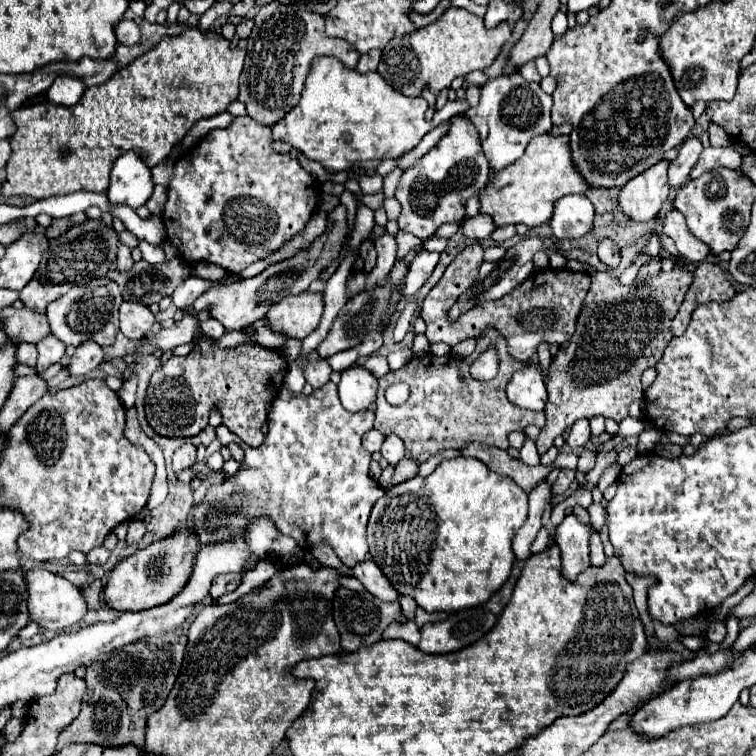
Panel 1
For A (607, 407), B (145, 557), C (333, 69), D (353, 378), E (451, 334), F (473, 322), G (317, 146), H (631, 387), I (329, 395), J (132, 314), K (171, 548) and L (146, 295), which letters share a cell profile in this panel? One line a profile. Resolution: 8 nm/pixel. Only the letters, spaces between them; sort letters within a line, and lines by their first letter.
A H
B K
C G
D
E F
I
J
L

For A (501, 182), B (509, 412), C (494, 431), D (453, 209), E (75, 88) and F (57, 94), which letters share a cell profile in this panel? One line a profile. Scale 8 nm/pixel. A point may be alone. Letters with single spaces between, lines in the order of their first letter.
A
B C
D
E F

